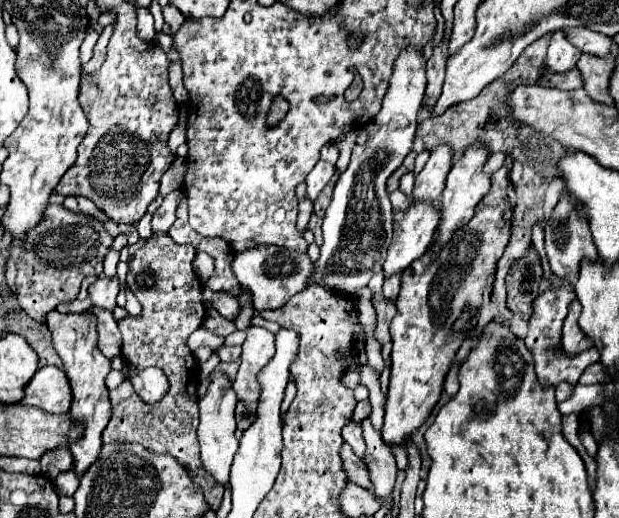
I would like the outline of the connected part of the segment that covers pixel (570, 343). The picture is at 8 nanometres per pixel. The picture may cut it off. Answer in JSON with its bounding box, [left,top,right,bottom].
[562,299,592,355]

